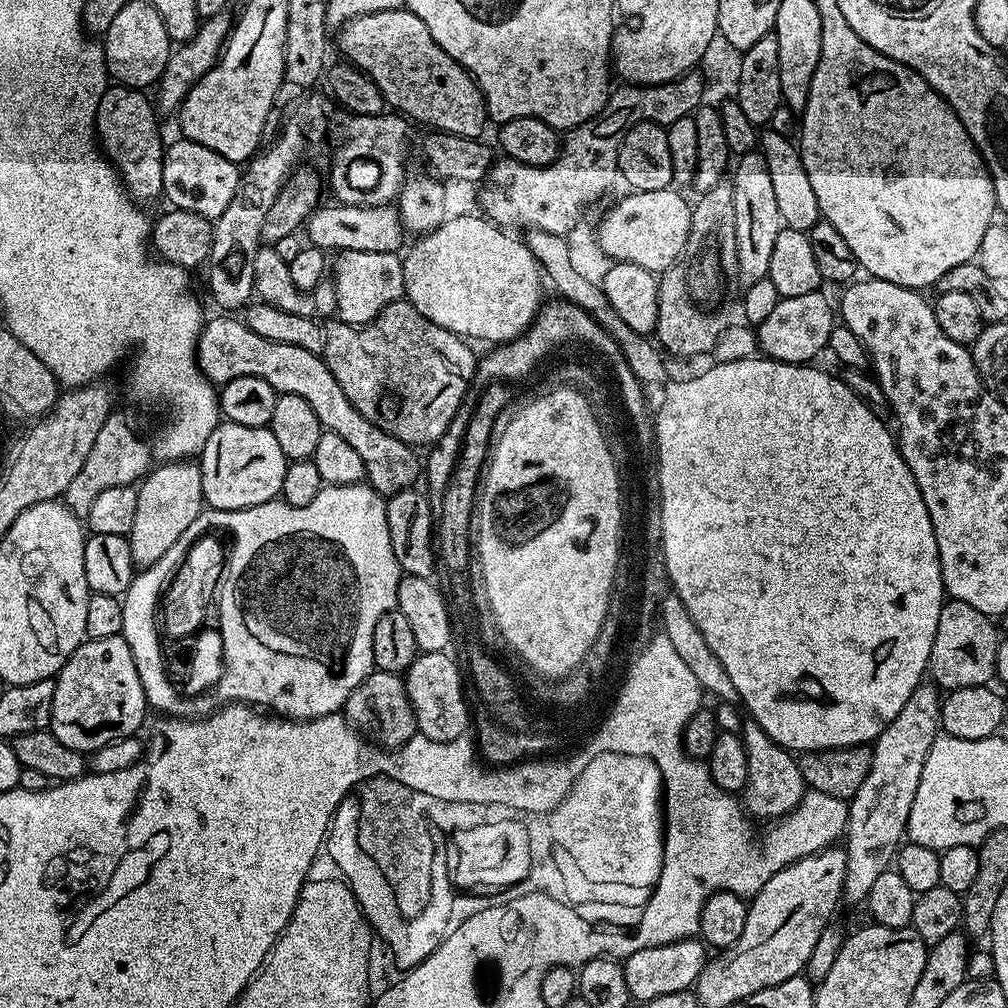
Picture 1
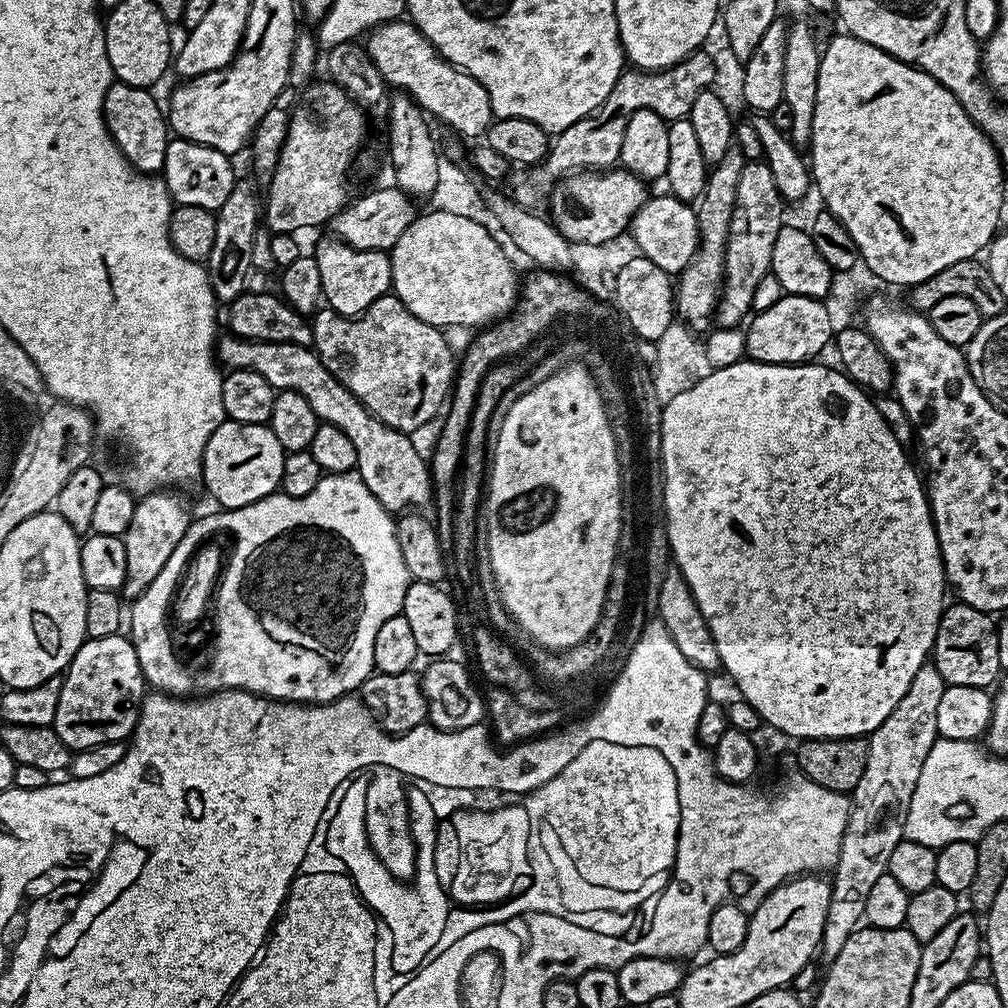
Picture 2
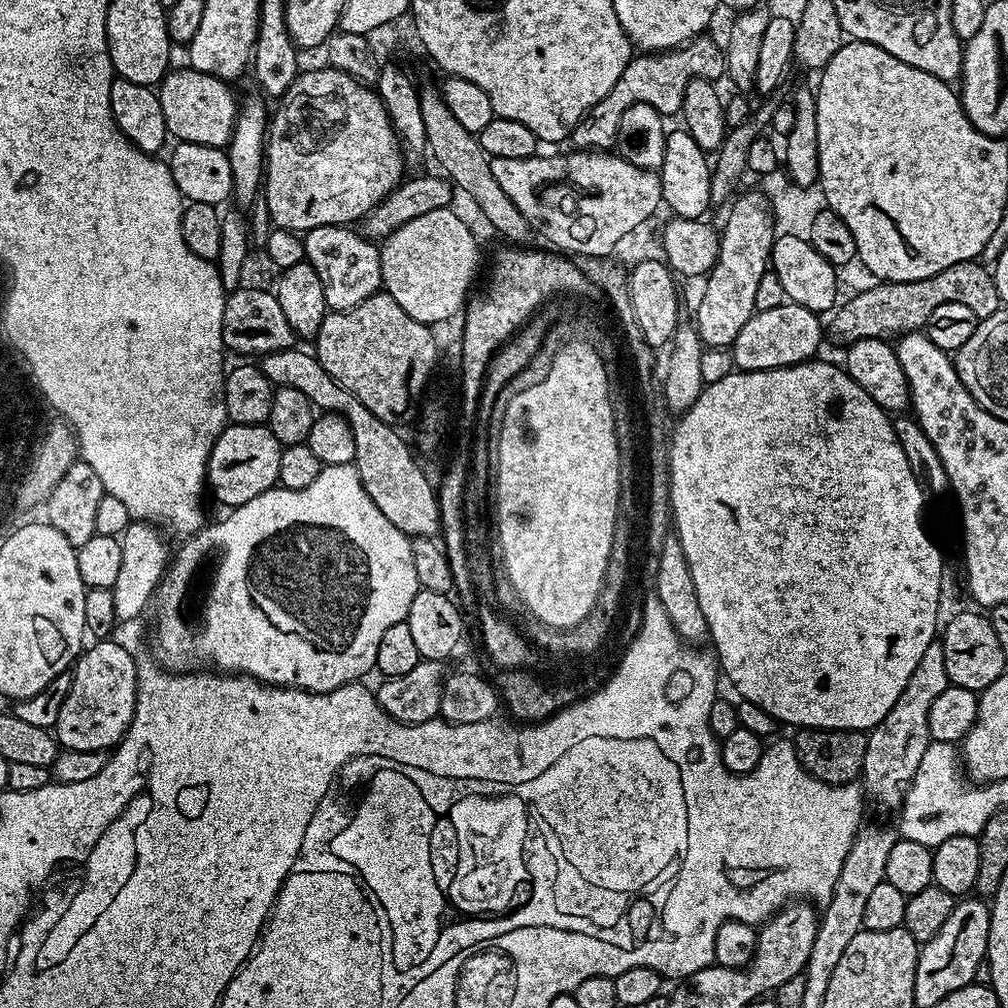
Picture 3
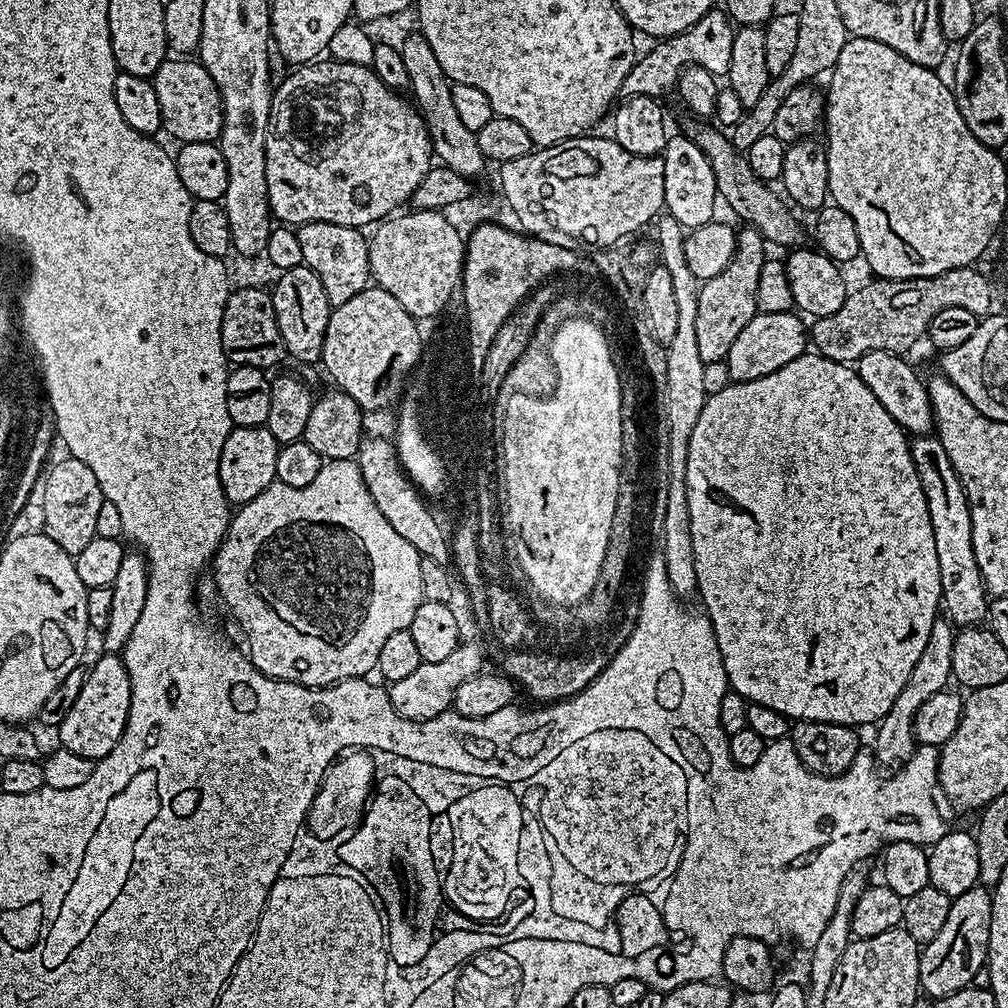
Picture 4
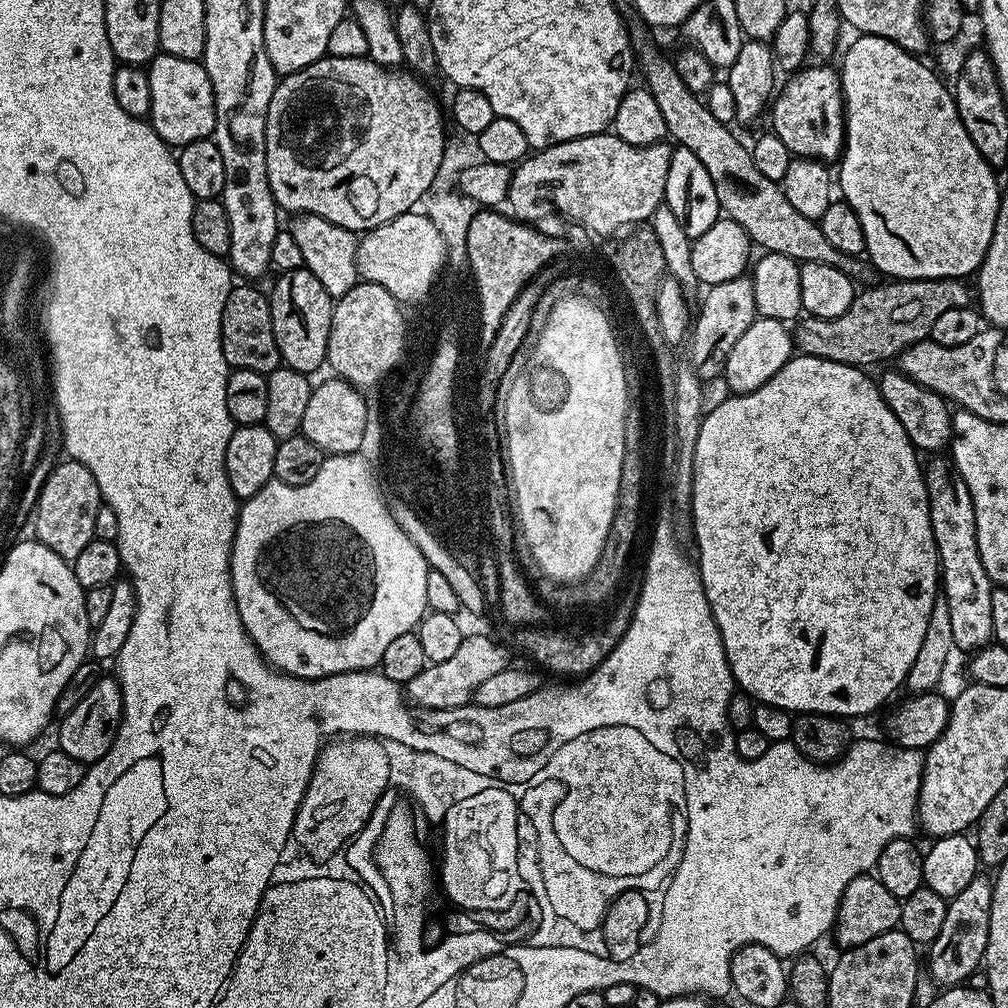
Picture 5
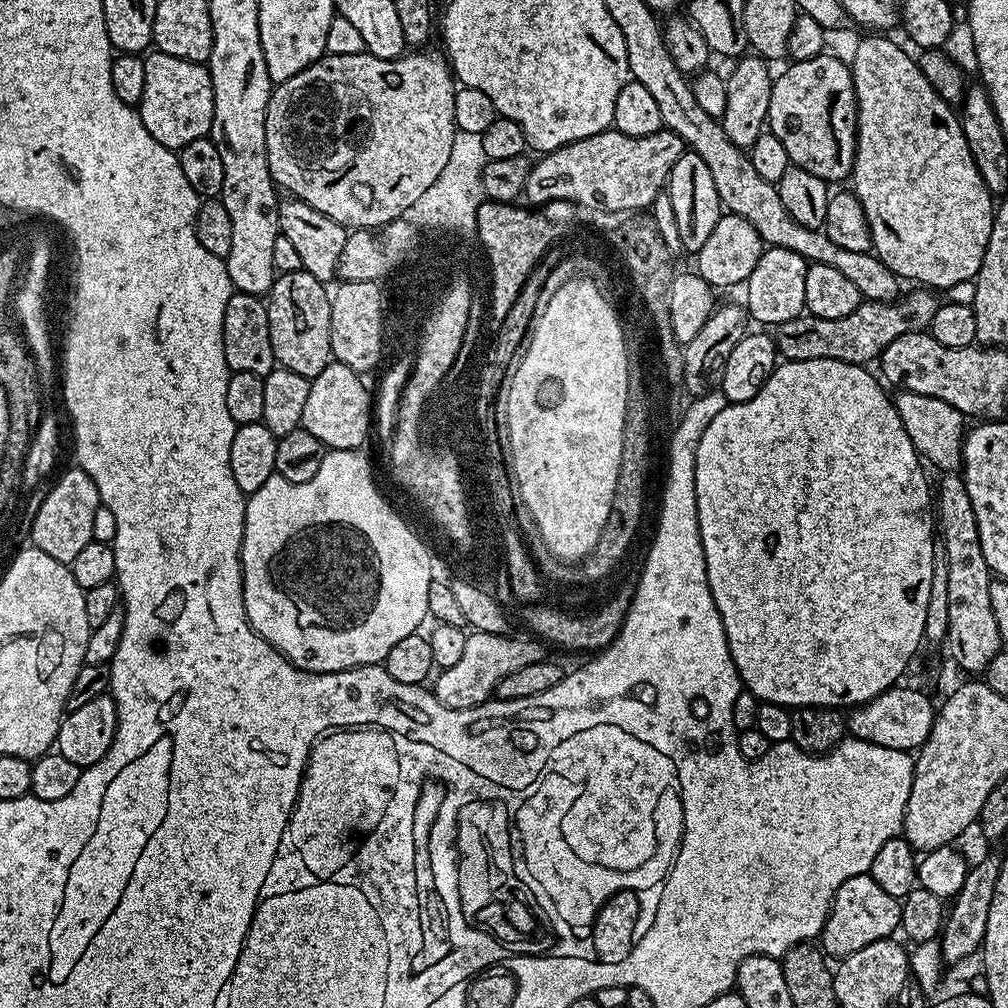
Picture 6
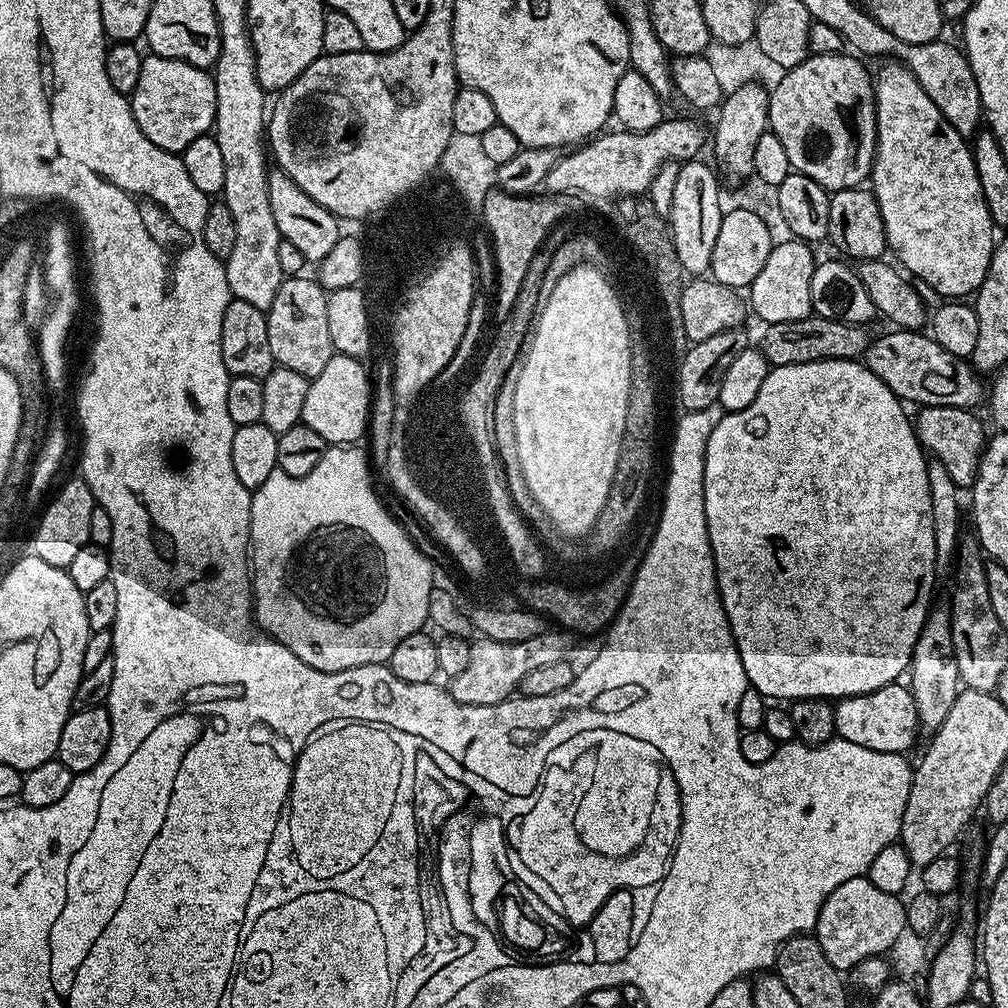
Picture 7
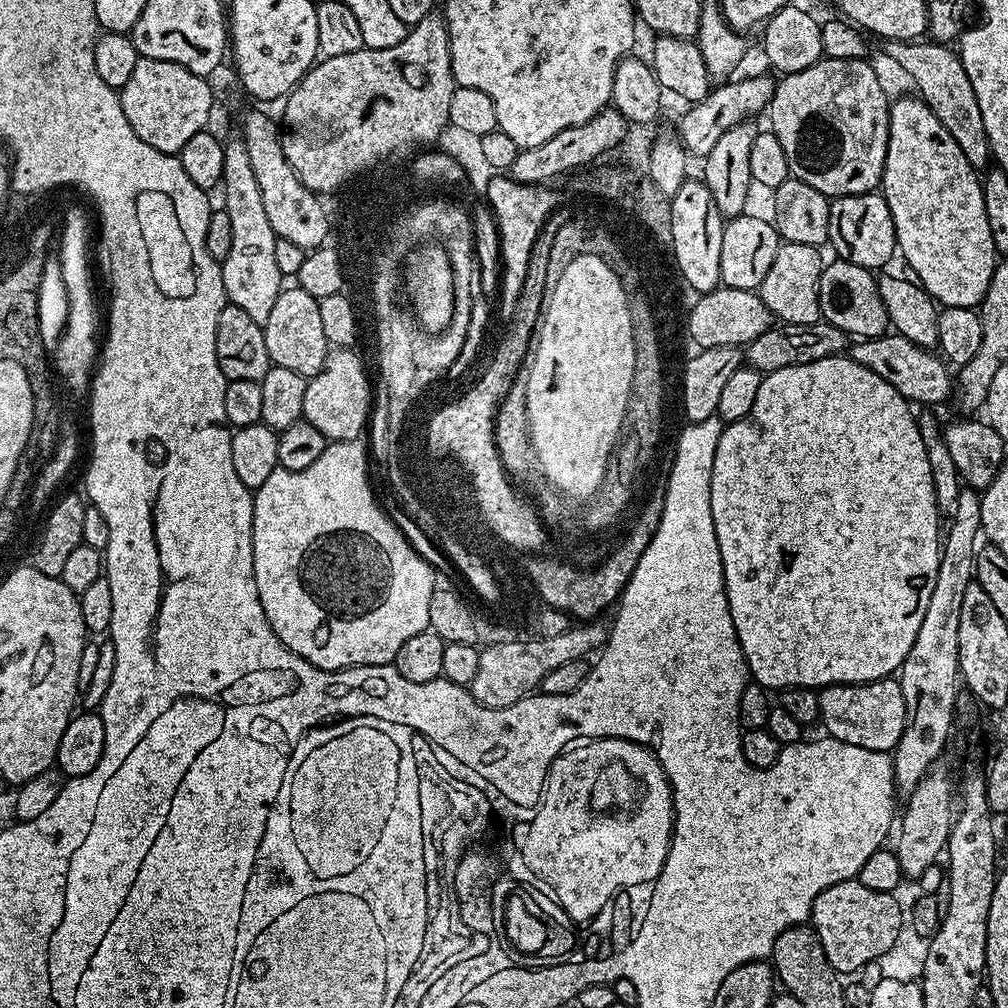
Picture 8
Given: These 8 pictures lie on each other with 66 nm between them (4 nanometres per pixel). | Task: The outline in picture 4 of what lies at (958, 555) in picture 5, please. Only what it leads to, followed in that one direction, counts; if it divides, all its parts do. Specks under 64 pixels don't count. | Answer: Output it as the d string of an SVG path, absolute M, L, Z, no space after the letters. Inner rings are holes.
M912 436L908 449L914 458L914 470L918 470L918 482L922 482L922 494L926 494L926 502L930 510L930 526L934 526L934 550L938 550L938 574L940 575L940 598L947 619L957 629L980 626L988 618L988 602L990 593L984 586L984 579L978 570L978 558L974 558L974 530L970 522L970 506L966 498L966 490L954 470L954 462L950 462L946 449L942 447L939 436Z

